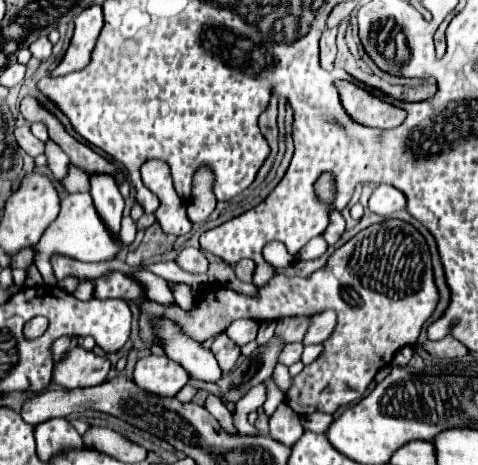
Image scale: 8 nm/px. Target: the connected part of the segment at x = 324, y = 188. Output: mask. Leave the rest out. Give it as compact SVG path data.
M322 175L320 179L318 179L318 183L316 183L316 191L320 193L320 197L322 199L332 199L334 195L332 195L332 175Z

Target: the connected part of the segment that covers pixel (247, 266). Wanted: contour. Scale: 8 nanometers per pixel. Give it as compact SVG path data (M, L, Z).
M242 259L238 265L234 265L234 271L238 275L238 279L252 283L252 275L254 275L254 263L252 259Z

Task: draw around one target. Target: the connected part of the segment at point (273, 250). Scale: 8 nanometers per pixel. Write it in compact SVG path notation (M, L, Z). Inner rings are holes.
M270 243L268 247L264 247L264 259L276 269L284 269L292 263L294 257L286 251L286 247L282 243Z

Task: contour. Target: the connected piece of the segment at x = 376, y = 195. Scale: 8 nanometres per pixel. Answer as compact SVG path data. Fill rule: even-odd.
M378 185L368 201L368 209L382 217L388 217L390 213L404 209L404 207L406 207L406 197L390 185Z

